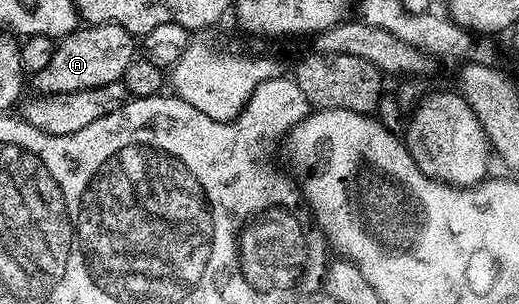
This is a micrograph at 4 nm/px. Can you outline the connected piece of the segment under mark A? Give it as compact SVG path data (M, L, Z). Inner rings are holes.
M97 22L84 25L73 34L58 39L53 57L46 68L33 76L34 93L60 94L81 92L85 88L101 88L101 84L113 84L122 79L125 68L137 56L137 38L125 28L112 22Z

